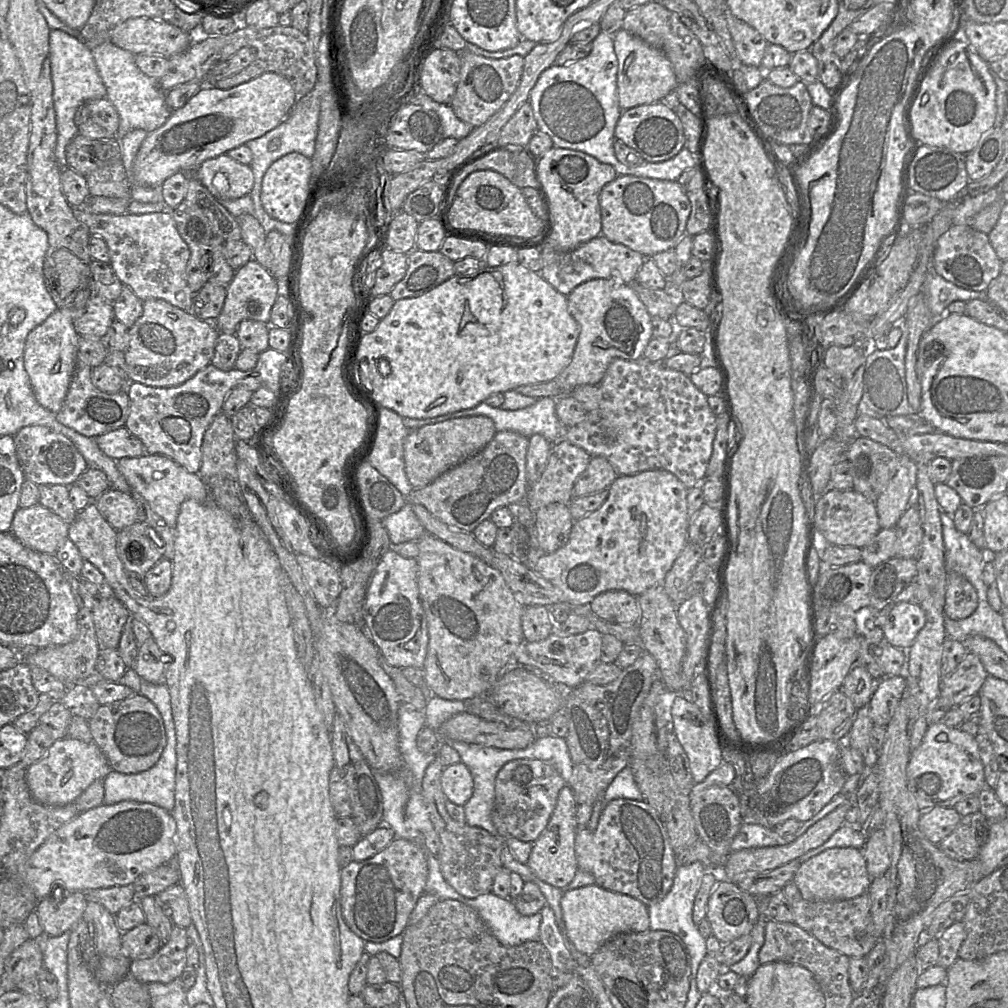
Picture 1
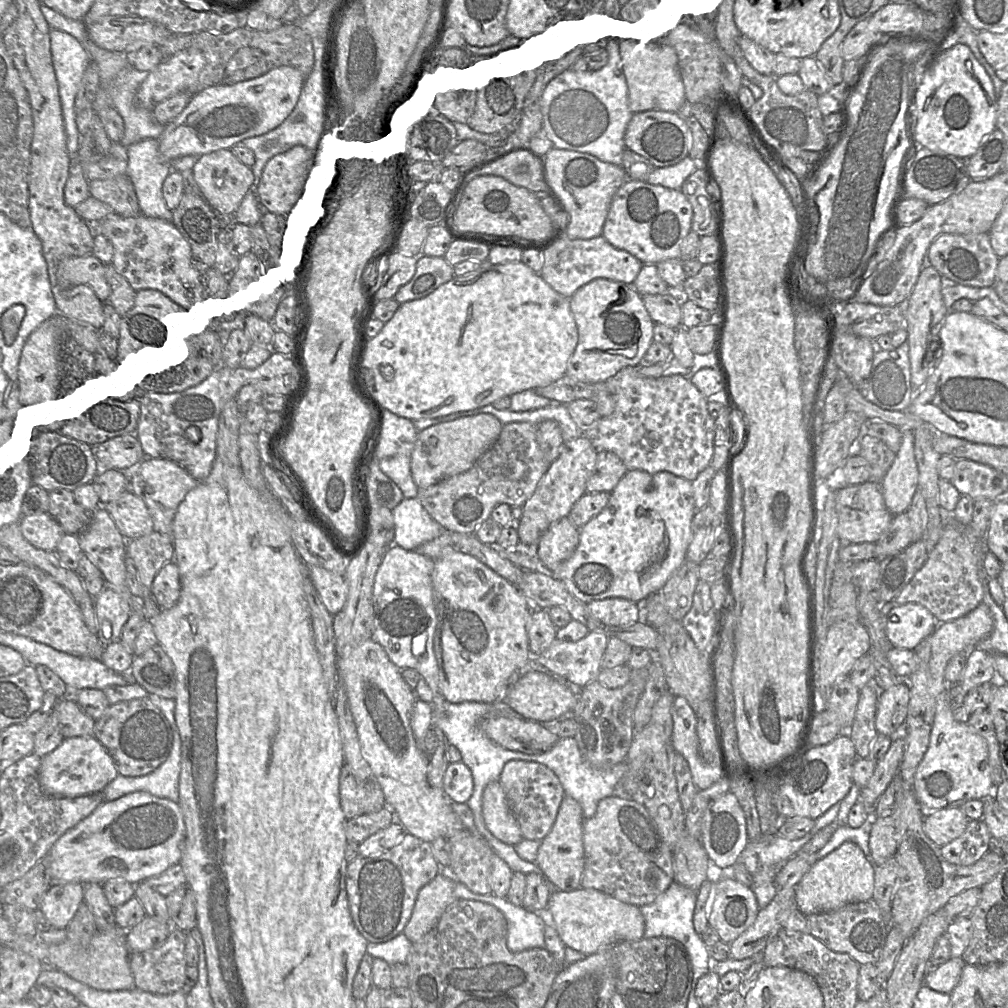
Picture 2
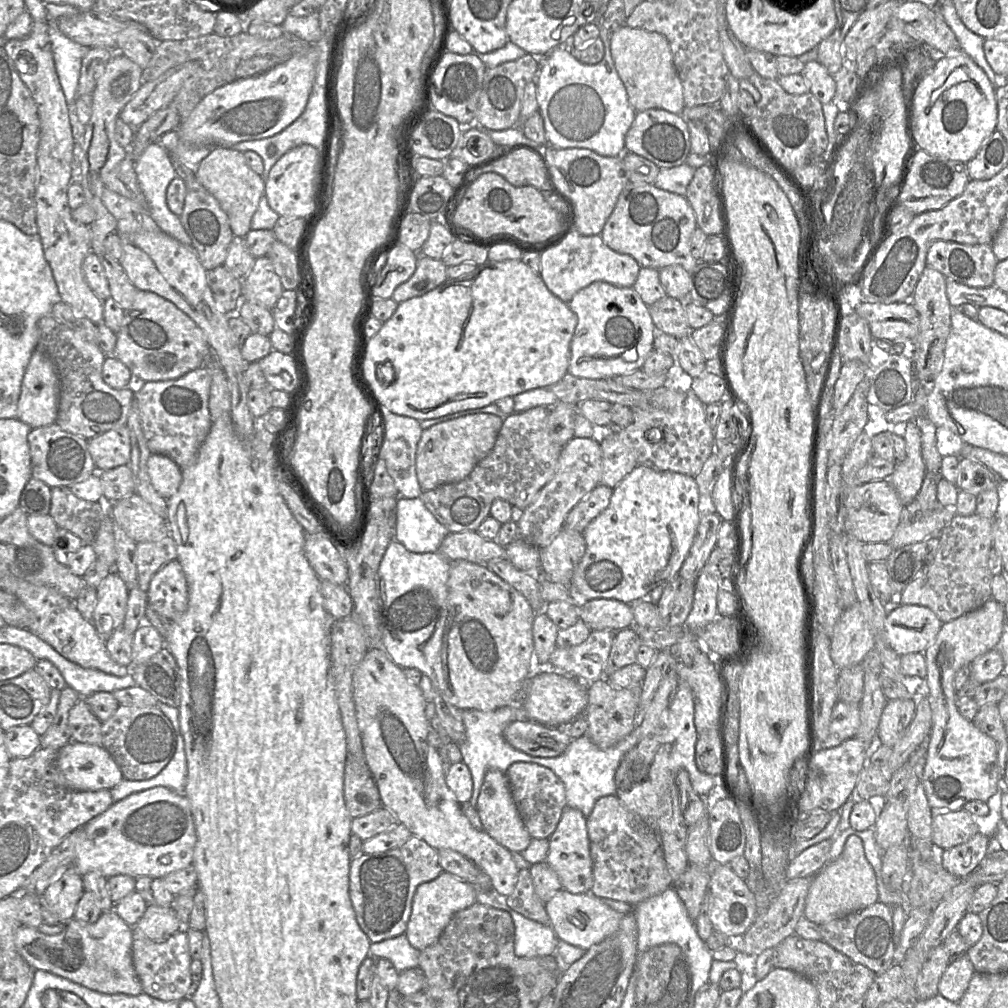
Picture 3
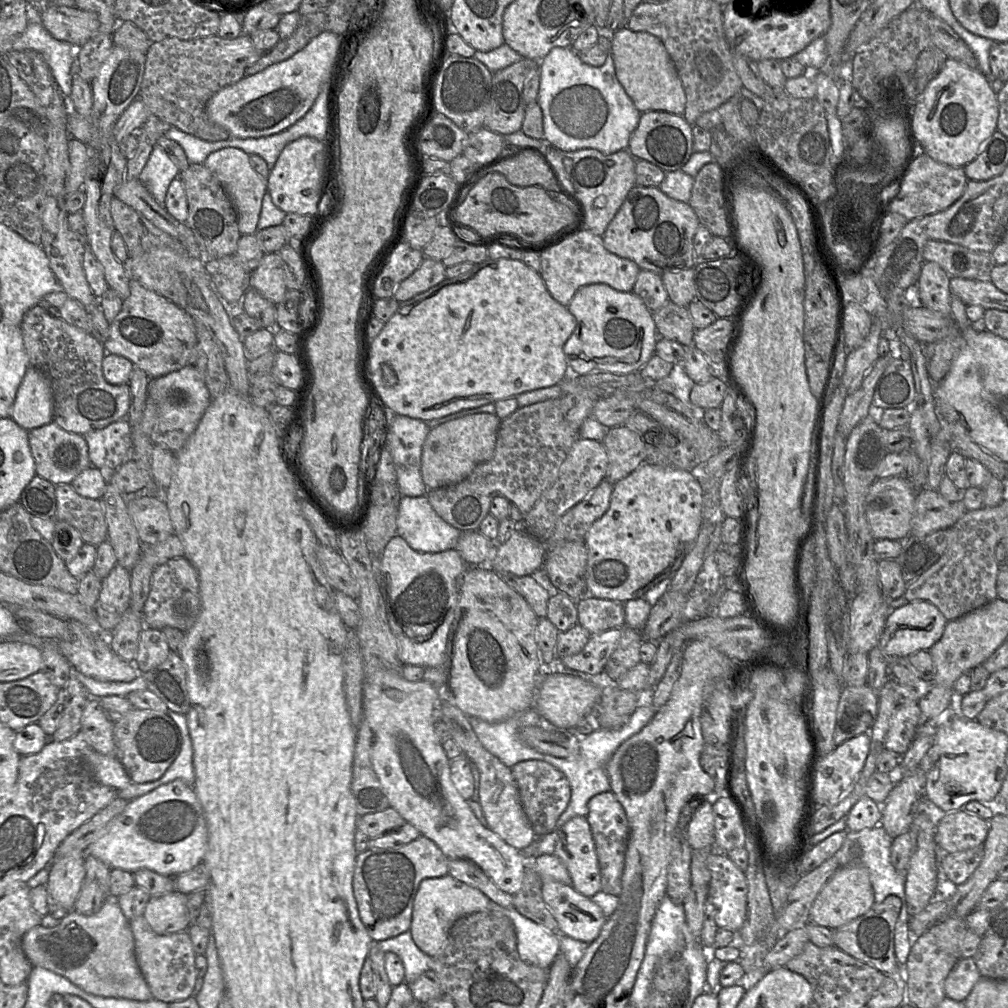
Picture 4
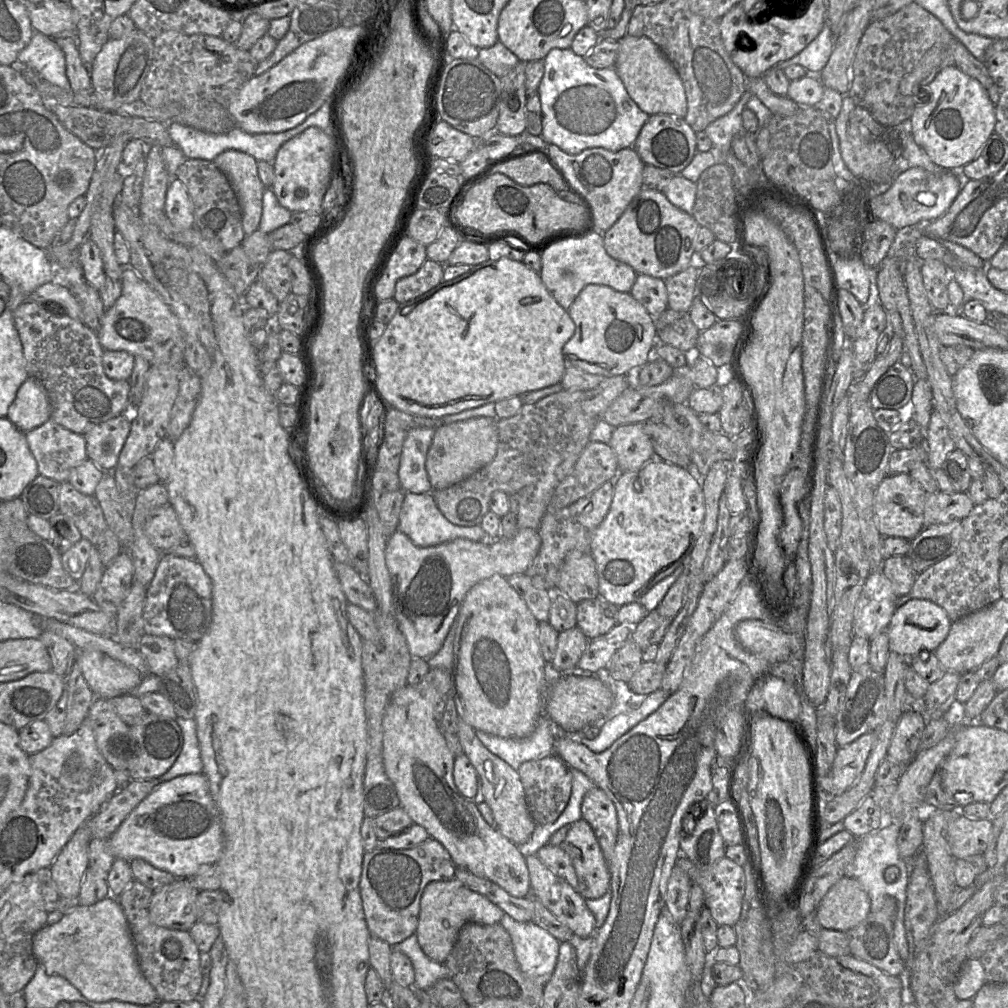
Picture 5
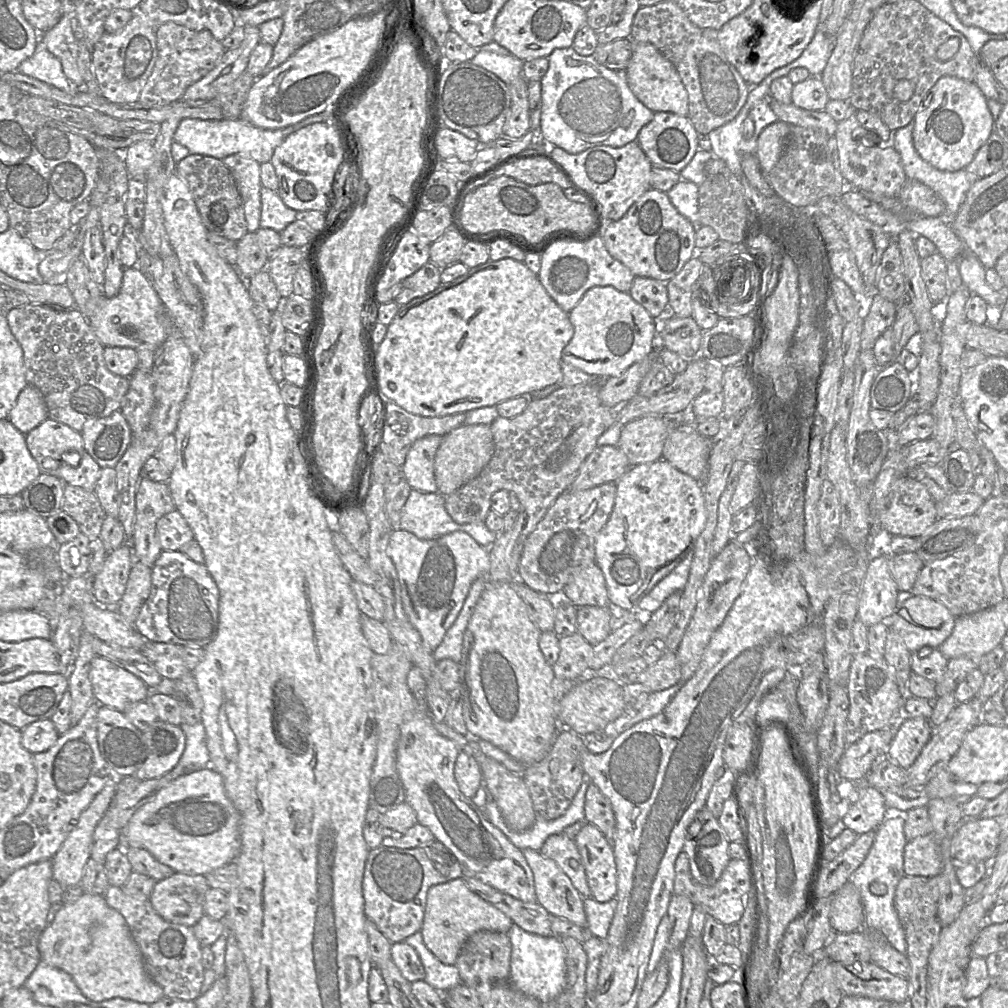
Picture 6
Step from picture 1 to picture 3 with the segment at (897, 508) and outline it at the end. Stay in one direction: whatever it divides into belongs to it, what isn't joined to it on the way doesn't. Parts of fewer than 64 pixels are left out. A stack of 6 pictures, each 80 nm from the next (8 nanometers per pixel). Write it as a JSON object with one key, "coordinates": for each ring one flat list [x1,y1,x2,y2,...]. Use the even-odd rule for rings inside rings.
{"coordinates":[[915,421,902,426,901,434,905,440,906,457,896,462,894,472,888,477,904,506,909,505,922,486,927,474,921,453,921,436]]}

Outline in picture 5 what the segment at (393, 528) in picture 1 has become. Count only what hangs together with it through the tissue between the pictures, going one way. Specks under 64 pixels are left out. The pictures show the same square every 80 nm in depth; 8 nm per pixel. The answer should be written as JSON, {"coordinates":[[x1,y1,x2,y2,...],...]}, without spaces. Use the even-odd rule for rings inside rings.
{"coordinates":[[405,493,397,530,407,535,414,545,424,548,436,546,457,538,465,538,473,542,489,541,487,533,480,525,463,527,449,522,439,510,432,493]]}

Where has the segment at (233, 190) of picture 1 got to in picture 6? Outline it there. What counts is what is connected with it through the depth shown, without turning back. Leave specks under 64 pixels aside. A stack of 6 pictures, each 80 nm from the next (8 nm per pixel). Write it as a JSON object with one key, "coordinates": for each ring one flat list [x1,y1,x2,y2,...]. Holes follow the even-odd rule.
{"coordinates":[[232,154,222,159,231,171,243,200,248,232,260,228,261,216,261,169,256,160,240,154]]}

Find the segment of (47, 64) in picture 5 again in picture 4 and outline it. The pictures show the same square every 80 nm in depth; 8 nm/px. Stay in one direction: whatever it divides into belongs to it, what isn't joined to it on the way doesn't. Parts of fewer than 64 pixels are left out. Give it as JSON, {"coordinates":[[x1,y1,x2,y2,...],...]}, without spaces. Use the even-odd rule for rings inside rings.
{"coordinates":[[28,2,29,23,25,31,12,44,12,50,34,50,47,62,61,92,69,98,72,89,71,68,75,61,76,48,54,38,40,22,40,10]]}

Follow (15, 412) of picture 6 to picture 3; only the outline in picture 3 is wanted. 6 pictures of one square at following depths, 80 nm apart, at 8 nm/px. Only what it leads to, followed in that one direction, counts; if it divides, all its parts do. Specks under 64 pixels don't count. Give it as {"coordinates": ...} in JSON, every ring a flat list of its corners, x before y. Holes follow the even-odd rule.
{"coordinates":[[35,349,23,376,17,419,32,429,55,423,59,391,59,377,53,362,41,349]]}

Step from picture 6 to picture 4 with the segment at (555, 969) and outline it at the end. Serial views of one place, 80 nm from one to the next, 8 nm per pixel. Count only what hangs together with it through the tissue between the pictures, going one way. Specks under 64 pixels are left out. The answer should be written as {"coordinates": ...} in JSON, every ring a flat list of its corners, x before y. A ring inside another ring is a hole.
{"coordinates":[[490,900,488,911,508,917,514,927,519,957,534,966,550,968,560,952,560,936,552,933,515,908,505,908]]}

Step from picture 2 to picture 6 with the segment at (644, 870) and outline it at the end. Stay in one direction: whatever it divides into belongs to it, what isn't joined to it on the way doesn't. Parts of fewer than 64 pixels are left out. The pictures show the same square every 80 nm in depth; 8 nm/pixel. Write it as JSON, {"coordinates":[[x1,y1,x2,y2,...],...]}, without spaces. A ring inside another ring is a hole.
{"coordinates":[[590,782,585,798,585,820,595,825,612,843,615,831,615,814,610,801,593,782]]}

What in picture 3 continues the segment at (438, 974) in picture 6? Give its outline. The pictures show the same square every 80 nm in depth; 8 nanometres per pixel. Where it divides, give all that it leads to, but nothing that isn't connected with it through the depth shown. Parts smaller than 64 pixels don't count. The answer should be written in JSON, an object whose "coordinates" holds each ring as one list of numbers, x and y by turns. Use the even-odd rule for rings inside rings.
{"coordinates":[[405,933,378,943,371,943,369,949,370,956,376,959,388,959,398,973,418,967,420,952,410,945]]}

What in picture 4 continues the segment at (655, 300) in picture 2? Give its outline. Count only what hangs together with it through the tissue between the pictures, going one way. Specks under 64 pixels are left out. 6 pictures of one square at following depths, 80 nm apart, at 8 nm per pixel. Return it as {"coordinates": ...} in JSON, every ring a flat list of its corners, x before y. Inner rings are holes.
{"coordinates":[[668,300,651,312,660,337,676,341,684,347,693,345,695,328,687,307,678,306]]}

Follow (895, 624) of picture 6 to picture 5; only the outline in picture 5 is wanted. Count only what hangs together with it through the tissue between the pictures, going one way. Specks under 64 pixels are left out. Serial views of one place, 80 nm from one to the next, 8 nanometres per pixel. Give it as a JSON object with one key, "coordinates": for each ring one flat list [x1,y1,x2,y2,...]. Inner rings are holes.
{"coordinates":[[913,598,896,608,886,628,890,651,911,658,921,650,935,651,946,639,952,620,939,605,925,599]]}

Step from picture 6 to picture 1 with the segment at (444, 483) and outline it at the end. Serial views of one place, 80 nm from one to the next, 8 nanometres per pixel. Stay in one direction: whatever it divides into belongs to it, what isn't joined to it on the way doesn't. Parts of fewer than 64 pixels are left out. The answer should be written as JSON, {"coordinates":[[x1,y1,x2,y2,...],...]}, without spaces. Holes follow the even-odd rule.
{"coordinates":[[467,416,410,430,404,441,407,478,414,488,430,484,441,474,481,451,495,436,494,422,487,416]]}

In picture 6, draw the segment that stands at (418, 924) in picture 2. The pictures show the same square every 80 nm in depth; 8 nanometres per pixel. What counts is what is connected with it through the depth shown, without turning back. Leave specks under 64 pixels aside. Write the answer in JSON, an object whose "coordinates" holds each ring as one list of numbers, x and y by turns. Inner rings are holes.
{"coordinates":[[461,877,428,890,420,933,425,946,441,963,454,965,461,947,473,933,481,930,507,933,512,924,502,911,472,892]]}

